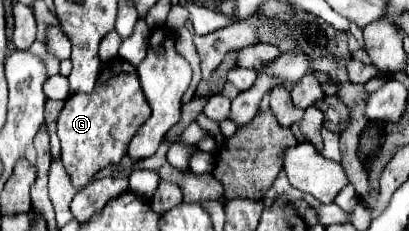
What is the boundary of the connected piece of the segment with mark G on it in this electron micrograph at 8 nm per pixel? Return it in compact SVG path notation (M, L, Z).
M123 58L103 64L91 94L71 94L57 120L61 138L61 162L75 188L87 186L95 174L107 166L115 166L127 154L129 142L139 126L151 116L151 108L139 84L137 70Z

